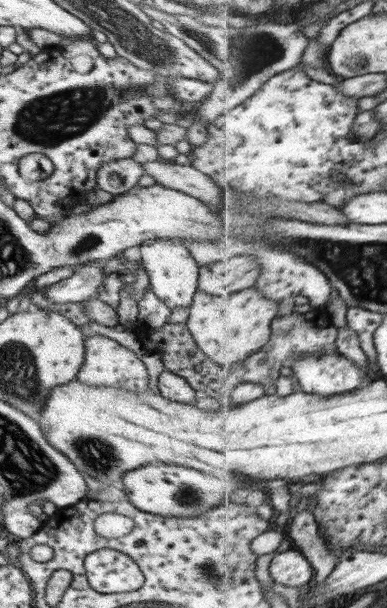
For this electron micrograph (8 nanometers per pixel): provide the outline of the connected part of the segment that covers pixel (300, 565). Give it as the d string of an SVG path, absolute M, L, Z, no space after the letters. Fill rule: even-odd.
M298 548L276 554L269 565L270 577L273 581L287 587L307 588L313 584L316 569Z

